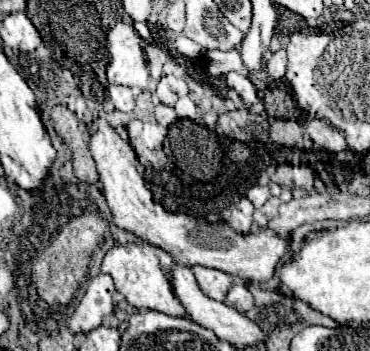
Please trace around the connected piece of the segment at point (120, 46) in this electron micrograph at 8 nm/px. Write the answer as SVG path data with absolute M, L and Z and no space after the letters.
M116 23L106 33L108 43L108 67L106 75L110 83L126 85L138 91L148 89L148 67L140 45L140 35L128 23Z

